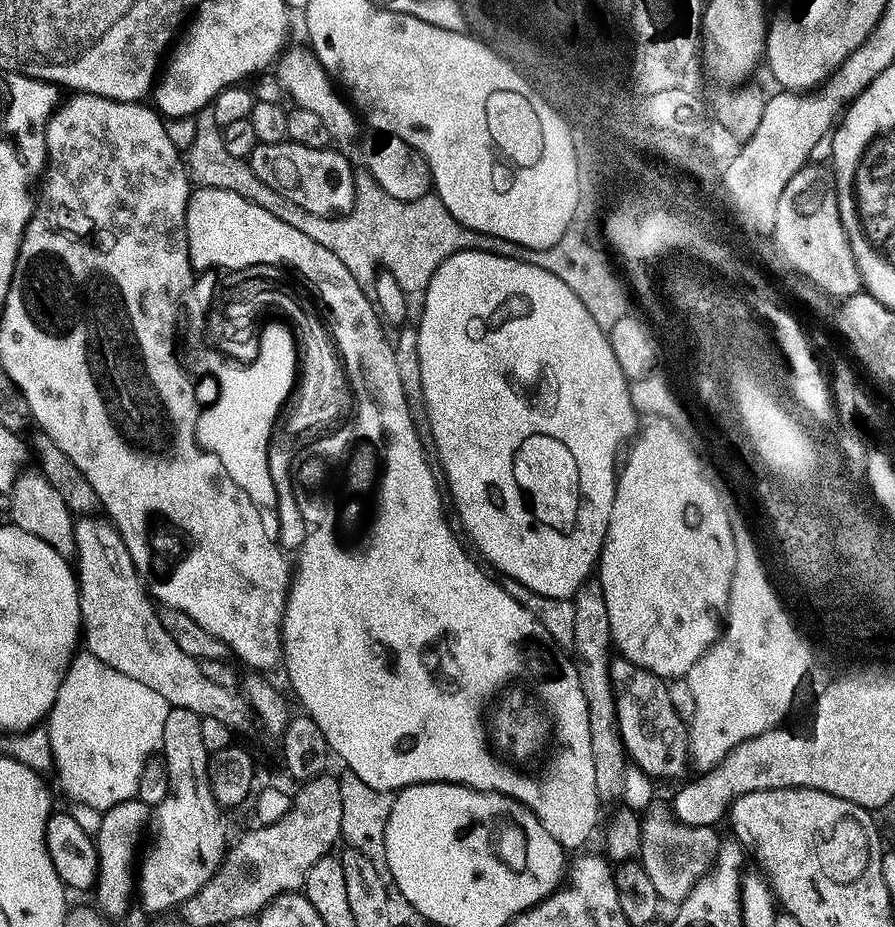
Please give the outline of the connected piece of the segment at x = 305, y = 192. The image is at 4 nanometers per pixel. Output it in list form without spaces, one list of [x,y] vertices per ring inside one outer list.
[[[293,142],[258,143],[247,162],[257,180],[266,182],[270,190],[278,190],[282,198],[290,198],[290,202],[302,206],[302,210],[319,216],[347,214],[356,202],[356,176],[347,158],[333,148],[311,148]]]

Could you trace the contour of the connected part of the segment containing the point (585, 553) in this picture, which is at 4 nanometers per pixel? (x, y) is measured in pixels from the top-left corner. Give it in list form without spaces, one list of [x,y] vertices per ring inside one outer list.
[[[459,252],[446,257],[438,266],[434,278],[430,278],[422,299],[424,313],[418,323],[418,354],[422,362],[422,390],[426,394],[428,430],[430,440],[436,443],[436,456],[444,467],[444,476],[452,491],[456,512],[460,515],[460,524],[472,539],[471,547],[477,553],[480,551],[500,574],[522,582],[522,586],[531,592],[559,600],[575,597],[578,589],[589,583],[591,576],[588,575],[591,572],[593,575],[597,567],[608,533],[618,479],[614,471],[617,467],[616,451],[620,443],[628,435],[631,437],[638,428],[638,415],[628,393],[630,380],[619,368],[618,358],[615,357],[605,329],[599,328],[594,318],[590,318],[590,310],[578,302],[578,294],[574,294],[574,290],[570,290],[562,278],[554,278],[554,274],[533,264],[518,262],[514,258],[502,258],[489,252]]]

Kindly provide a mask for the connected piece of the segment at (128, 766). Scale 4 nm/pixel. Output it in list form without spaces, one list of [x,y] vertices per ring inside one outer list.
[[[87,650],[73,655],[66,670],[66,683],[58,690],[52,711],[46,717],[54,776],[60,779],[68,800],[75,802],[80,796],[124,796],[127,800],[133,799],[142,770],[161,751],[168,710],[167,700],[150,690],[150,686],[134,682],[134,678],[106,666]]]

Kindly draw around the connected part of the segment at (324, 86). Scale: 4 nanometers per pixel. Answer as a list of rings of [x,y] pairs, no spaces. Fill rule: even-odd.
[[[307,46],[291,48],[289,47],[281,55],[274,68],[274,73],[280,79],[280,84],[285,90],[287,99],[289,101],[292,99],[291,103],[297,108],[305,108],[310,110],[311,113],[318,114],[326,124],[326,129],[329,130],[333,141],[354,139],[356,136],[356,120],[358,124],[357,113],[351,103],[338,91],[333,77],[329,76],[326,69],[320,65],[311,48]]]

